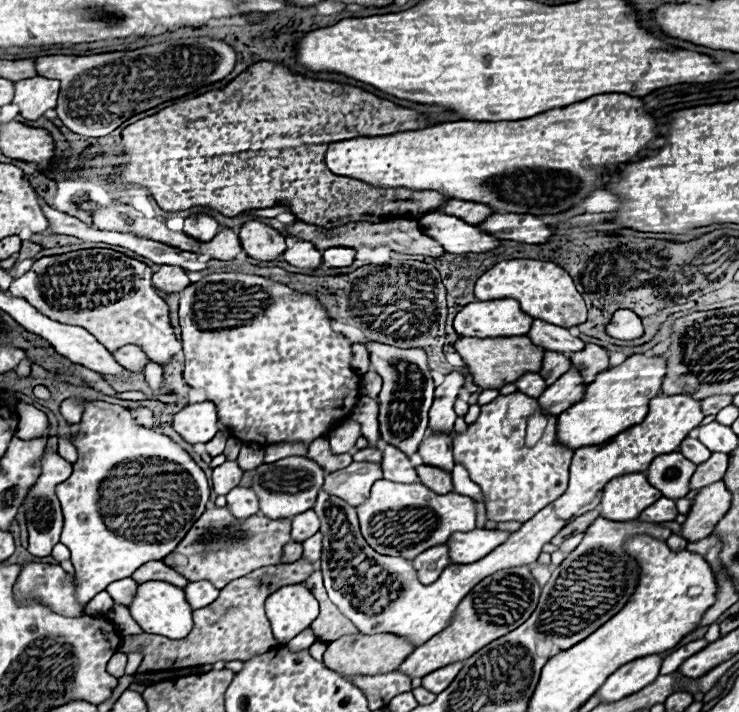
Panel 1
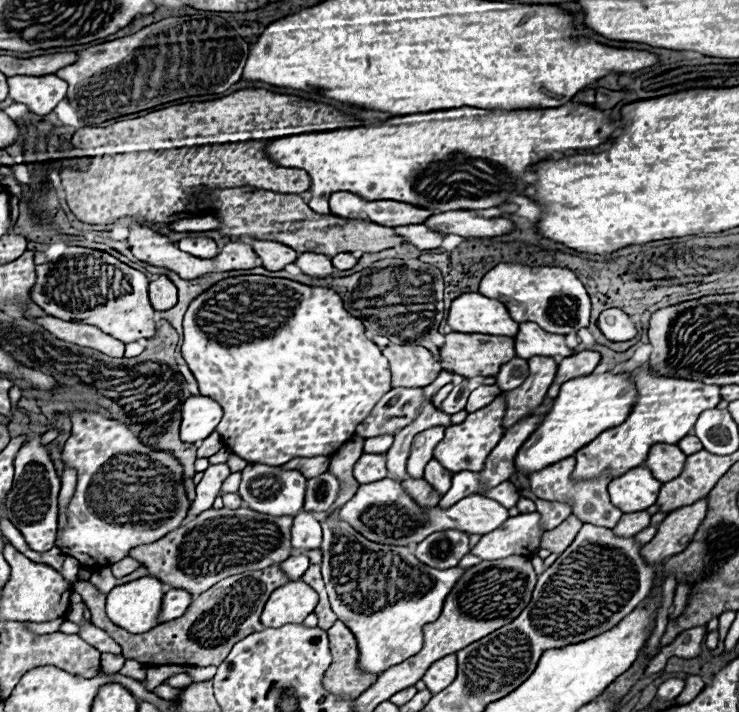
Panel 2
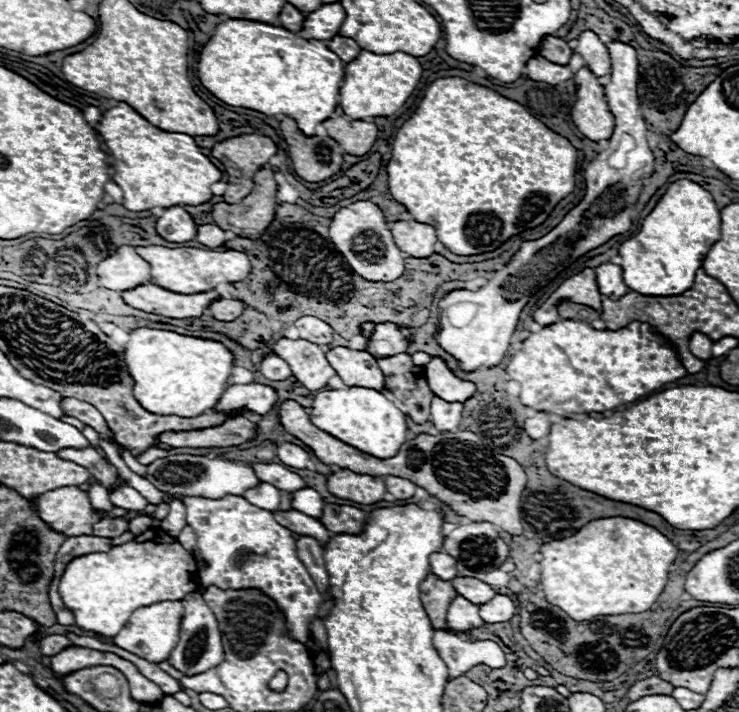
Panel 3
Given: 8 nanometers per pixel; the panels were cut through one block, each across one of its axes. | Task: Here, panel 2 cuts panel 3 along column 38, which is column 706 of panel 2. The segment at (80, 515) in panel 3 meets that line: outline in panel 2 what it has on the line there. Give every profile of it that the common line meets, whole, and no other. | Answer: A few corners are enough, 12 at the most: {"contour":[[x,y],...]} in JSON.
{"contour":[[708,498],[666,516],[642,546],[654,564],[680,554],[708,514]]}

